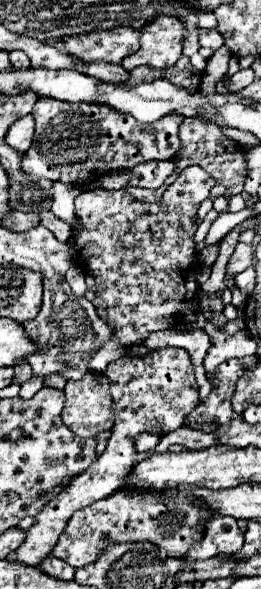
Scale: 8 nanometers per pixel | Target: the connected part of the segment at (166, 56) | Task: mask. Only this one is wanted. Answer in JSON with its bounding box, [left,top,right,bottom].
[122,16,184,70]

